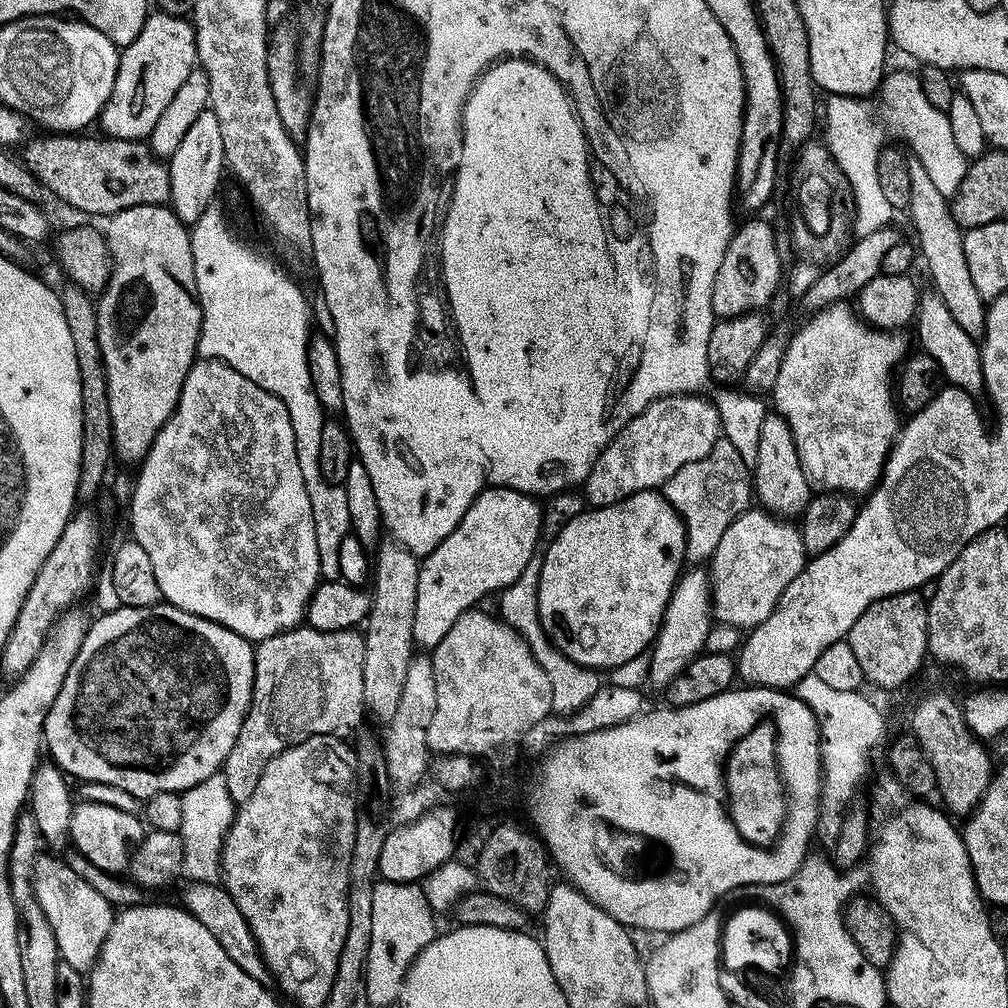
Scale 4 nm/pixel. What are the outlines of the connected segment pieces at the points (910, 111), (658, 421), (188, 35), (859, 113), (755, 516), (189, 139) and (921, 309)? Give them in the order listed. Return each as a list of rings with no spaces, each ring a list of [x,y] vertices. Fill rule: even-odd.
[[[889,71],[878,89],[879,96],[881,102],[884,103],[885,122],[900,131],[901,138],[912,147],[911,155],[917,156],[922,166],[926,166],[926,174],[934,178],[934,186],[938,186],[938,190],[942,190],[944,196],[951,198],[967,173],[969,161],[954,142],[948,113],[930,106],[926,94],[922,94],[920,78],[915,71]]]
[[[681,394],[679,396],[663,396],[650,406],[640,409],[640,415],[629,420],[627,426],[617,432],[600,452],[594,462],[590,474],[584,479],[582,491],[593,508],[605,508],[633,496],[635,492],[646,492],[659,489],[675,472],[682,470],[690,462],[698,462],[698,458],[706,458],[716,441],[721,439],[721,425],[719,412],[711,399],[703,400],[700,394]]]
[[[156,10],[149,13],[134,42],[119,53],[114,90],[99,114],[98,125],[109,139],[141,141],[151,137],[163,110],[197,65],[195,28],[185,17]]]
[[[855,96],[827,97],[828,105],[822,108],[822,132],[824,128],[823,143],[828,153],[836,159],[836,165],[842,170],[844,177],[848,179],[851,199],[856,199],[856,216],[854,212],[854,232],[857,237],[870,234],[887,225],[888,208],[886,198],[882,195],[882,189],[878,187],[878,170],[876,159],[882,147],[880,141],[880,124],[872,113],[872,100],[857,98]],[[880,208],[885,212],[880,212]]]
[[[756,506],[749,507],[737,520],[730,522],[726,534],[722,534],[722,542],[718,542],[710,558],[710,607],[713,617],[719,623],[732,624],[741,630],[755,628],[774,610],[786,586],[790,586],[790,582],[794,582],[794,578],[800,575],[806,563],[804,538],[799,527],[790,523],[792,522]]]
[[[205,110],[194,118],[194,124],[178,142],[178,150],[167,157],[168,173],[170,174],[170,207],[176,217],[191,226],[208,208],[213,207],[216,191],[220,188],[220,179],[226,176],[224,163],[224,147],[222,146],[222,130],[218,130],[218,118],[211,110]]]
[[[935,290],[925,291],[921,295],[916,307],[915,328],[920,335],[920,344],[924,347],[921,348],[923,355],[935,358],[943,379],[949,385],[961,388],[969,394],[985,391],[983,366],[980,361],[981,345],[973,336],[966,334],[962,326],[958,326],[958,322],[954,320],[954,314],[950,314],[946,302]]]

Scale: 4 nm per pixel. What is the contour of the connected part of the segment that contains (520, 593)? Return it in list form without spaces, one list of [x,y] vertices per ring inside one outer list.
[[[533,558],[522,570],[522,574],[510,586],[506,586],[499,593],[500,619],[506,621],[511,628],[520,633],[521,638],[530,646],[534,658],[538,658],[538,666],[546,670],[546,678],[550,678],[550,690],[552,691],[552,712],[556,714],[571,714],[578,711],[598,690],[602,687],[601,673],[595,668],[587,668],[581,664],[575,664],[546,634],[546,630],[540,621],[538,614],[538,578],[540,577],[540,560]]]

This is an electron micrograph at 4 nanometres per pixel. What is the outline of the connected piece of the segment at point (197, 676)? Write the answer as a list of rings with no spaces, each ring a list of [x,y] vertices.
[[[159,602],[148,608],[127,608],[116,606],[113,612],[93,619],[88,625],[82,646],[62,682],[62,690],[54,704],[50,706],[46,716],[43,743],[46,752],[56,758],[55,763],[69,777],[77,776],[80,782],[105,784],[118,790],[126,790],[126,794],[137,798],[147,798],[163,792],[185,793],[188,789],[221,771],[224,761],[232,752],[232,747],[240,738],[240,731],[248,717],[248,707],[252,701],[252,683],[254,682],[254,662],[256,653],[249,641],[242,639],[234,630],[216,624],[213,620],[202,618],[198,614],[190,614],[181,608],[175,608],[167,602]]]

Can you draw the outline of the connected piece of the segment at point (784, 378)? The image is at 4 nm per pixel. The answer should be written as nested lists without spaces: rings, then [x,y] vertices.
[[[839,302],[813,311],[808,316],[809,320],[793,331],[770,398],[776,403],[775,411],[788,421],[793,432],[798,460],[810,488],[817,493],[839,492],[860,498],[880,483],[884,464],[892,453],[896,437],[900,435],[902,416],[900,420],[896,413],[894,373],[909,355],[910,349],[903,331],[872,327],[850,304]]]

